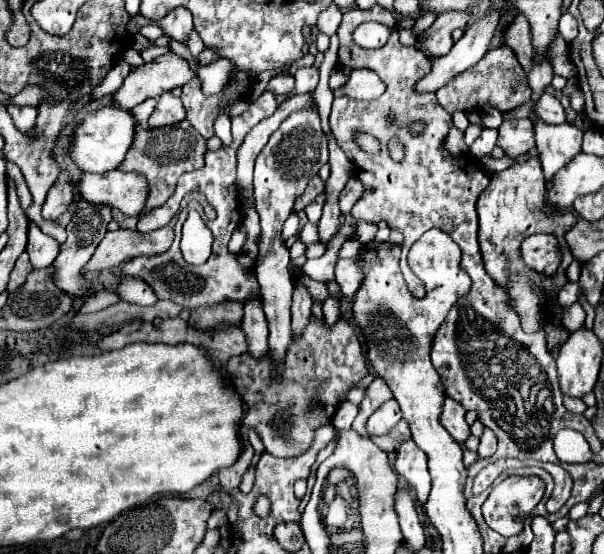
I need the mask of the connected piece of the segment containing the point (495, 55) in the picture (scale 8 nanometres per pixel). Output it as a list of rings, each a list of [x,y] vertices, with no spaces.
[[[499,46],[493,50],[487,50],[487,54],[481,58],[477,66],[459,74],[455,80],[449,82],[449,86],[439,88],[437,100],[449,114],[453,114],[455,110],[477,112],[477,110],[483,110],[485,106],[493,106],[501,112],[507,112],[525,102],[531,102],[531,90],[525,82],[525,70],[517,62],[517,56],[513,54],[513,50],[507,46]]]

